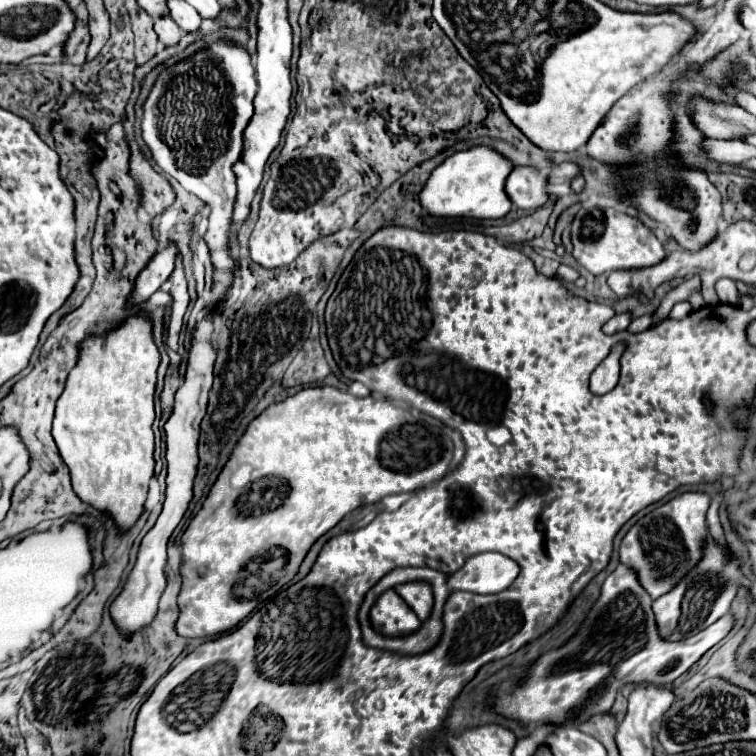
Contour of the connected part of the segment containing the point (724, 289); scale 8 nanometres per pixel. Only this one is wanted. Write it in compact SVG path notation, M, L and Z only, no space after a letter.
M719 279L717 285L715 285L715 291L717 291L721 303L737 305L737 301L739 301L739 291L737 291L735 281L731 281L731 279Z

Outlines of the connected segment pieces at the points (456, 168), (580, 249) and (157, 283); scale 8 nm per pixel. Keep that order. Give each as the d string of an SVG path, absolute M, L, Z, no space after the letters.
M473 147L457 151L431 173L423 191L419 193L419 203L433 217L501 219L513 207L507 193L503 193L505 179L511 173L511 169L513 169L511 161L491 151L489 147Z
M597 207L591 211L579 211L571 223L573 257L589 273L601 275L615 269L639 269L650 267L662 261L667 252L661 241L645 229L645 225L631 215L625 215L613 207Z
M169 241L161 251L157 251L149 259L145 269L139 273L137 287L135 287L133 297L129 299L129 305L145 303L149 295L155 293L169 279L169 275L175 269L175 261L177 261L177 247L173 241Z

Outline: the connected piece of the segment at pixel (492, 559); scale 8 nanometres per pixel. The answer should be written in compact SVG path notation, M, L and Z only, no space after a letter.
M481 553L465 561L465 565L451 575L449 589L469 593L499 593L507 589L519 575L519 565L501 553Z

